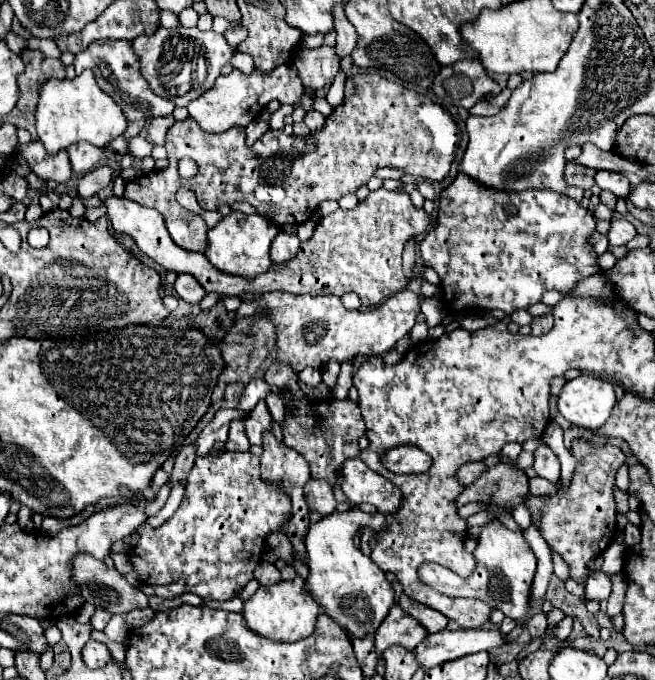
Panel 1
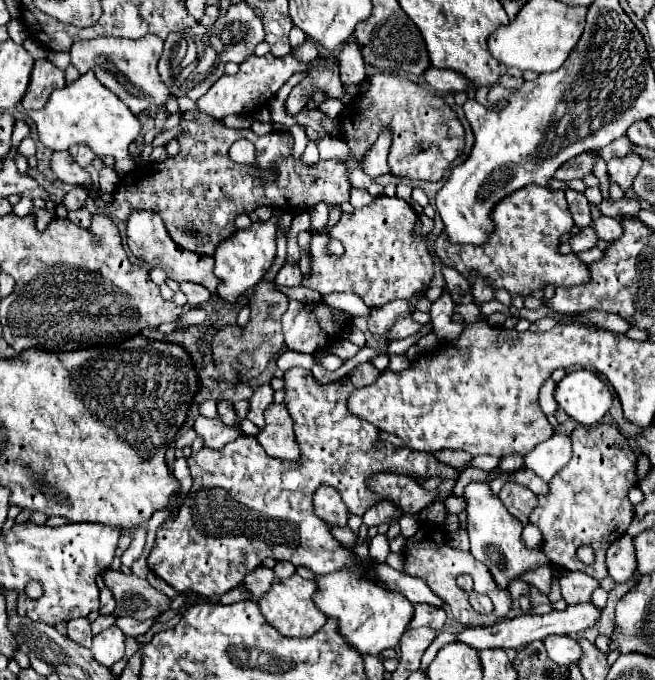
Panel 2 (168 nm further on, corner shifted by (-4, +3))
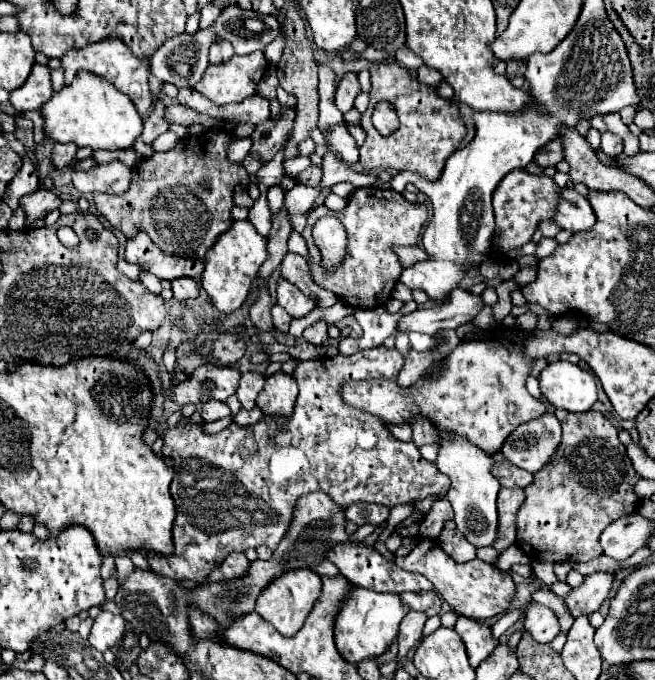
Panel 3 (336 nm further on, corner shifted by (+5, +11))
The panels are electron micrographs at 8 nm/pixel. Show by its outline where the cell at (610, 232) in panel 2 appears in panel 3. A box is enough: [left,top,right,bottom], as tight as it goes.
[555,188,595,232]

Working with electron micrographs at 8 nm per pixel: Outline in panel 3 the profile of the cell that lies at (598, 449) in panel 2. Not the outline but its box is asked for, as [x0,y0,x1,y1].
[517,408,639,562]

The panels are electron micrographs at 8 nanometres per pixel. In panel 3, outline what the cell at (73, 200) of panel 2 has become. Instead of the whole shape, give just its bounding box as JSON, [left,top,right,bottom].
[19,190,63,226]

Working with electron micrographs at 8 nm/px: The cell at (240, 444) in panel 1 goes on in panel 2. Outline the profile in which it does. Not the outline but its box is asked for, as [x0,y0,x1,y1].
[218,400,240,426]

